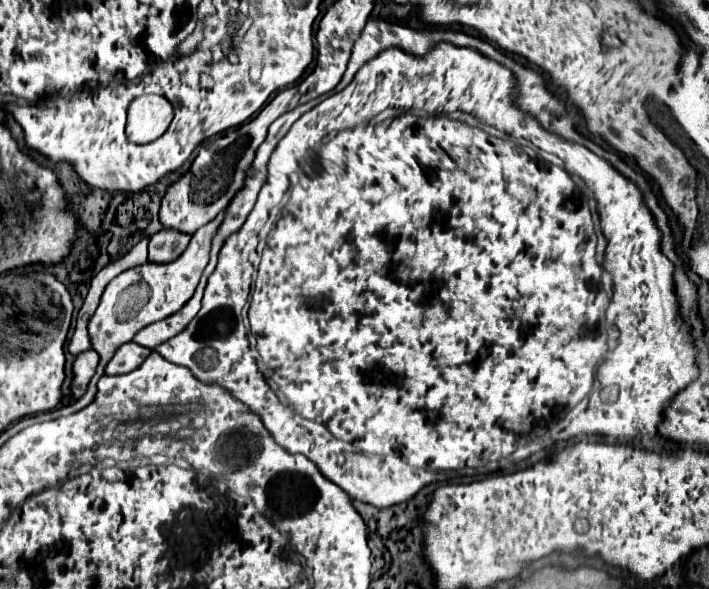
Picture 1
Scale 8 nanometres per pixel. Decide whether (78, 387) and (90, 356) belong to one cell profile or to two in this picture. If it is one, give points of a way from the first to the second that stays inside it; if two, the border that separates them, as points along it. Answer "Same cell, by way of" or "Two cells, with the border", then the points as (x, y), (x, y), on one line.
Same cell, by way of (83, 369)

